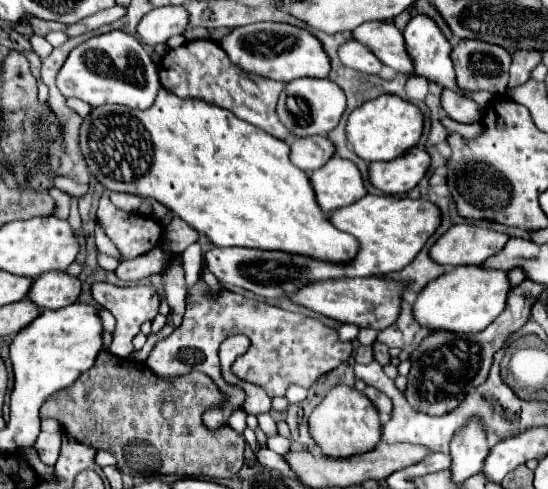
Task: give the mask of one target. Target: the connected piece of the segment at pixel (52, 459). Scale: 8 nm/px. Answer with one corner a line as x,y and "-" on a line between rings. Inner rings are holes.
40,431
34,449
38,451
38,455
40,455
44,465
56,465
58,455
60,455
60,435
58,433
52,435
52,433

